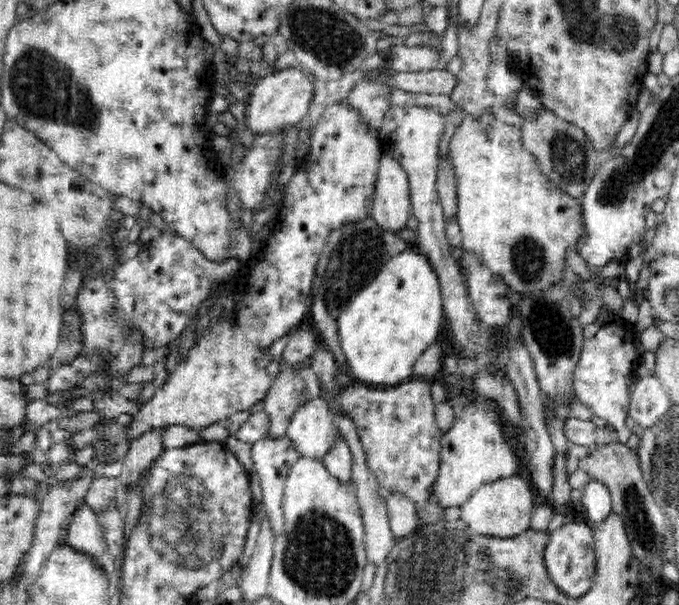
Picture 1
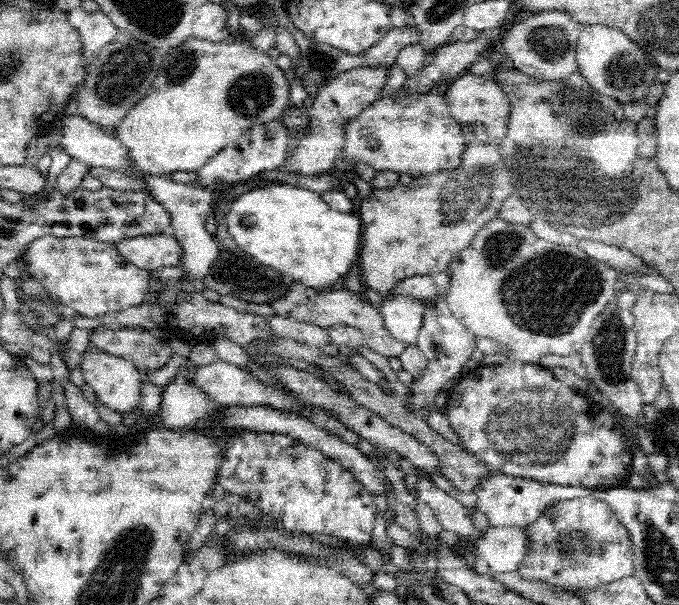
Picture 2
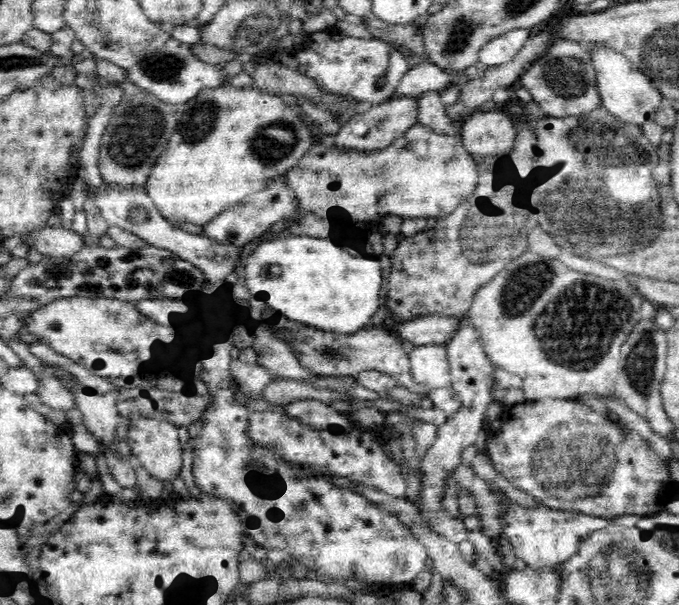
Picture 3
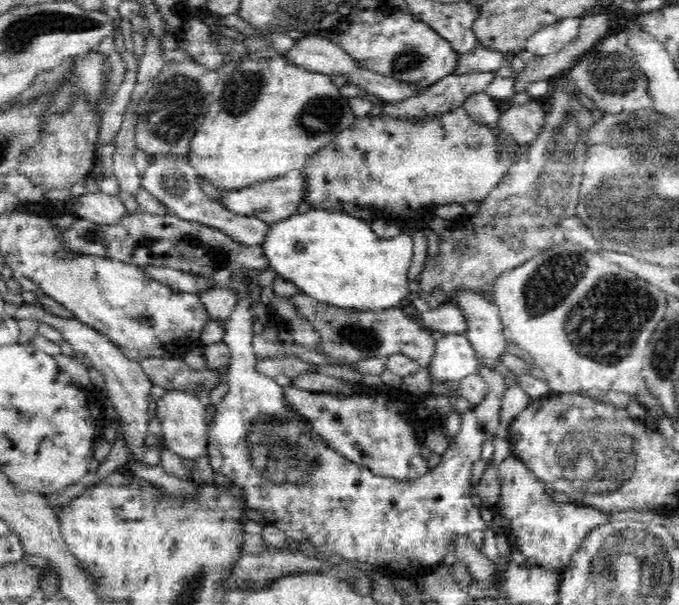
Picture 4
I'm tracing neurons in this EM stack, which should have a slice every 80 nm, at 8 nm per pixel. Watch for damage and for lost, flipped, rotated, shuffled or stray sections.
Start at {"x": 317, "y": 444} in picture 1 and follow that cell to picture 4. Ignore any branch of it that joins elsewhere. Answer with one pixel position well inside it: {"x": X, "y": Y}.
{"x": 454, "y": 359}

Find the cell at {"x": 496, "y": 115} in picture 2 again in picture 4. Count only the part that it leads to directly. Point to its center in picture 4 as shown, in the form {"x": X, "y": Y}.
{"x": 520, "y": 124}

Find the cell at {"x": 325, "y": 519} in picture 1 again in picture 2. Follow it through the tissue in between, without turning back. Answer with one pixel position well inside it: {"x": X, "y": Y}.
{"x": 537, "y": 298}

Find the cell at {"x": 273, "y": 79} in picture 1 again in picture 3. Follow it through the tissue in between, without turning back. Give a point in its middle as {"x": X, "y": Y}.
{"x": 156, "y": 443}

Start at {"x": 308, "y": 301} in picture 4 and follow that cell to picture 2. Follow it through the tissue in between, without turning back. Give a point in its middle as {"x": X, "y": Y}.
{"x": 303, "y": 304}

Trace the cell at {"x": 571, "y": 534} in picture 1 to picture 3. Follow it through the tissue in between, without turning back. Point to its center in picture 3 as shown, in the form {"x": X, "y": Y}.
{"x": 562, "y": 83}

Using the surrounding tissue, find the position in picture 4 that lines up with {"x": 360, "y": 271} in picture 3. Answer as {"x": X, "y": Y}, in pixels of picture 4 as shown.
{"x": 391, "y": 253}

